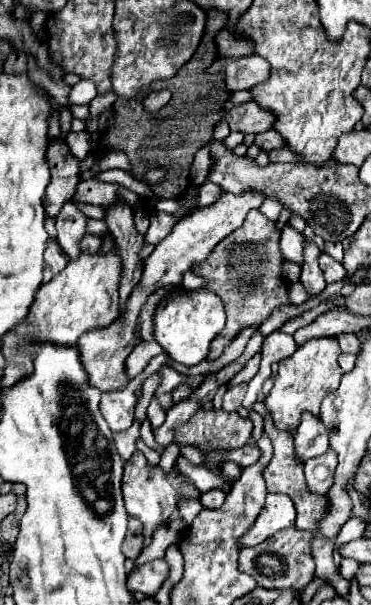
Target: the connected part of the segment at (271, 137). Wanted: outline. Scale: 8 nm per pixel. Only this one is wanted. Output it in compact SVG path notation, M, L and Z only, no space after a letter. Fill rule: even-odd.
M267 130L267 132L261 132L255 136L255 144L261 148L261 150L273 150L273 148L283 148L285 142L281 140L281 136L277 136L277 132L273 130Z

